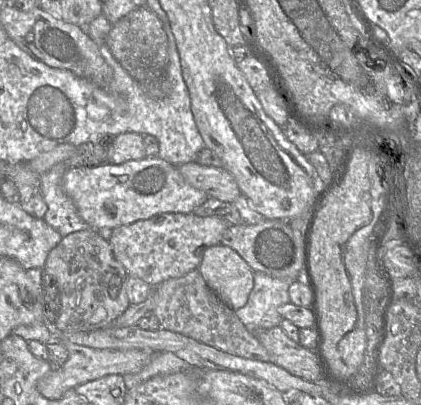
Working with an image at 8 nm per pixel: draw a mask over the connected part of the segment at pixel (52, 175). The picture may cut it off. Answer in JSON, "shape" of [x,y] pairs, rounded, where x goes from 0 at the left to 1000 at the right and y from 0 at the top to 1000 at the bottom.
{"shape":[[[128,407],[97,432],[97,481],[112,506],[102,541],[147,585],[166,575],[216,565],[188,533],[171,491],[152,474],[147,440],[159,412]]]}

